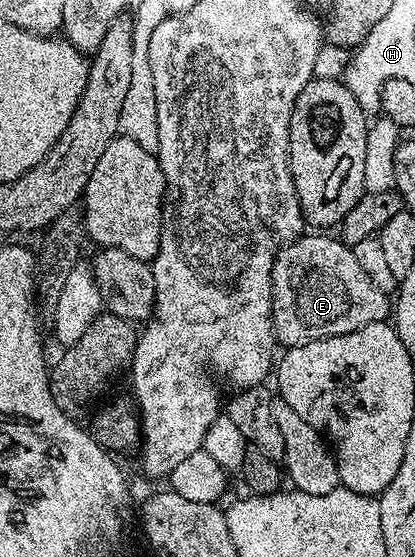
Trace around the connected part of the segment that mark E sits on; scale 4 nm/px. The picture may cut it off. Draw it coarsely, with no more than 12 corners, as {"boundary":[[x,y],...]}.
{"boundary":[[304,233],[277,253],[271,320],[284,348],[392,314],[354,250]]}

